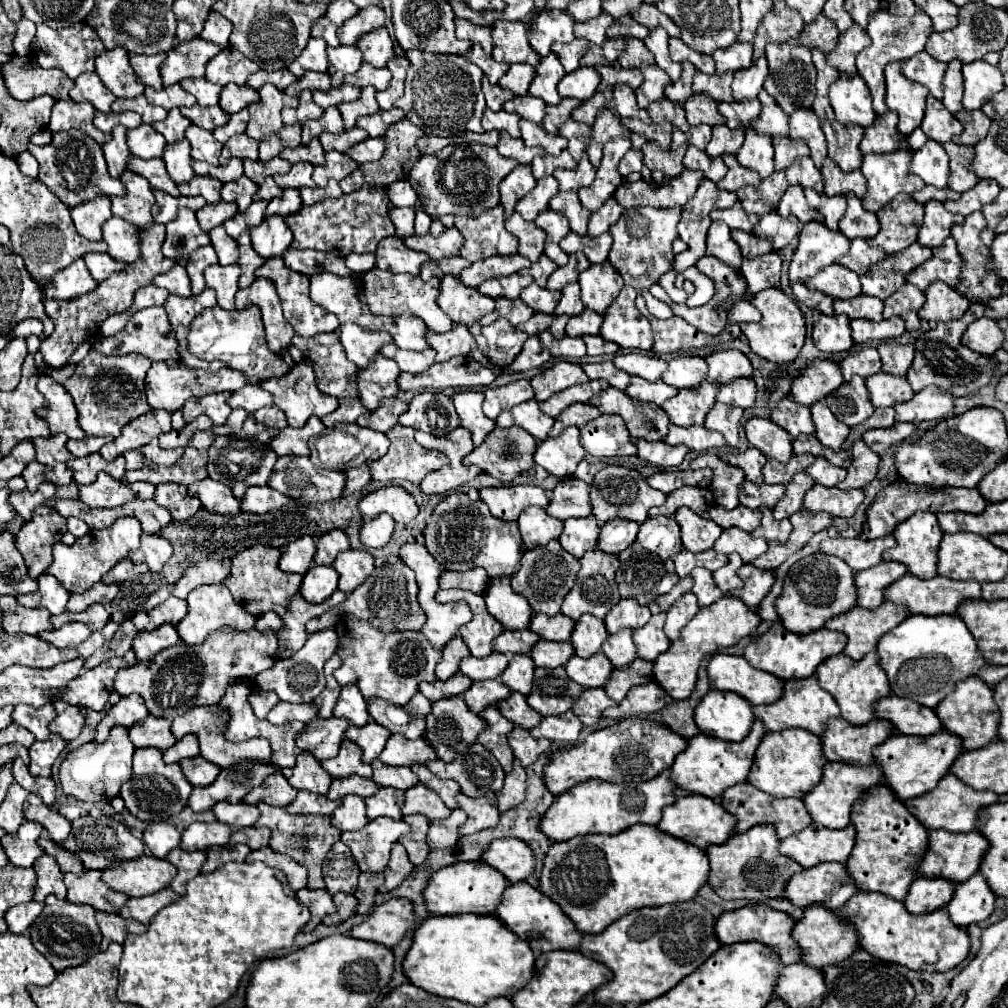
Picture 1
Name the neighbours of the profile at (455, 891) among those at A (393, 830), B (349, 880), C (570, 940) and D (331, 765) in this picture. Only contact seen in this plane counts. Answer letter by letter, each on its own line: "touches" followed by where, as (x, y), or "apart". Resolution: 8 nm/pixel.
A: apart
B: apart
C: touches (501, 900)
D: apart

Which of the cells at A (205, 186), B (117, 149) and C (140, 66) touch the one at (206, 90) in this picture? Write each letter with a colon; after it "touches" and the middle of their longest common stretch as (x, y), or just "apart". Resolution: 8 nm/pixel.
A: apart
B: apart
C: apart

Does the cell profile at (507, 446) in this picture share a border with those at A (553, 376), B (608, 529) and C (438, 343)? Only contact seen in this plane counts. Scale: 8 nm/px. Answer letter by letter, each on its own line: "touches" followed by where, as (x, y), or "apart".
A: apart
B: apart
C: apart

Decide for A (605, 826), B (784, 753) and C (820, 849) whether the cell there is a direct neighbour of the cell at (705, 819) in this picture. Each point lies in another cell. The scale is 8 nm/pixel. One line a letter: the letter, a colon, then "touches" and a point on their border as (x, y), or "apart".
A: touches (663, 810)
B: apart
C: apart

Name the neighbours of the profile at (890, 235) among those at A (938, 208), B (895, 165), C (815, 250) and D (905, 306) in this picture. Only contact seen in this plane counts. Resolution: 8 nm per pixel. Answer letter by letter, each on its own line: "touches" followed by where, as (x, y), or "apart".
A: touches (922, 222)
B: touches (893, 199)
C: apart
D: apart

